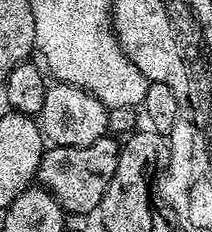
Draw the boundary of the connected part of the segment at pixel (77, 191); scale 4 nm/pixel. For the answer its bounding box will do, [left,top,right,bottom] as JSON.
[36,134,120,213]

